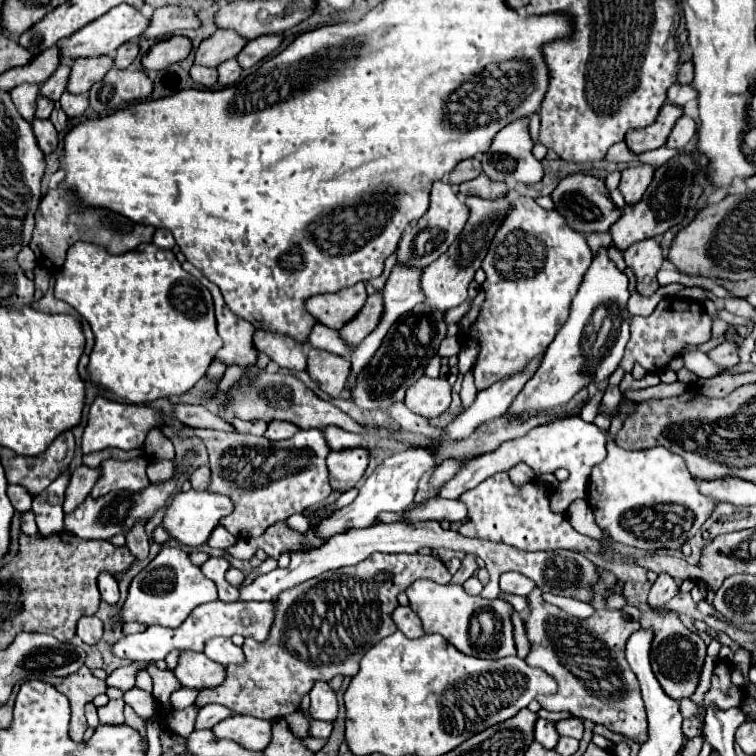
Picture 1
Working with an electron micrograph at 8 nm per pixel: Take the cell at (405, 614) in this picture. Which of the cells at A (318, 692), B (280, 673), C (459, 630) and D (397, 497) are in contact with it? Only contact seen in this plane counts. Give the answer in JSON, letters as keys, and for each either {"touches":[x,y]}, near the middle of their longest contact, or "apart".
{"A":"apart","B":{"touches":[393,619]},"C":{"touches":[419,618]},"D":"apart"}

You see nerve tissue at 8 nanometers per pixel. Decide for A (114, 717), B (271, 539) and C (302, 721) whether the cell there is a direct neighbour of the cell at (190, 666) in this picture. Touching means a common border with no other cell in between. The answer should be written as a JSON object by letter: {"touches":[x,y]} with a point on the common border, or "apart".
{"A":"apart","B":"apart","C":"apart"}

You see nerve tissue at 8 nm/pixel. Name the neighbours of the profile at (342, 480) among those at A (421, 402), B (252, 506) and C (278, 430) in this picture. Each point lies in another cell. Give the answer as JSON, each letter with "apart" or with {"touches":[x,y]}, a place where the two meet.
{"A":"apart","B":{"touches":[328,471]},"C":"apart"}

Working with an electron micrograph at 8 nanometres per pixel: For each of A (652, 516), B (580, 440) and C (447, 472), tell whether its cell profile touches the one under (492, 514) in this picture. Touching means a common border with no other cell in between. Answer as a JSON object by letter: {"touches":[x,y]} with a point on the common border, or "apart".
{"A":{"touches":[608,536]},"B":{"touches":[482,482]},"C":"apart"}

